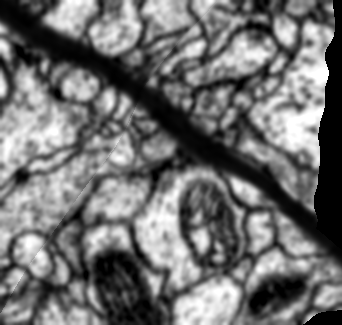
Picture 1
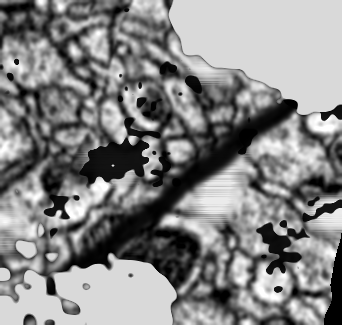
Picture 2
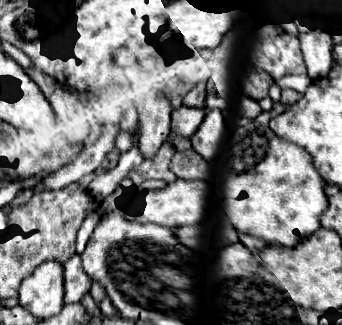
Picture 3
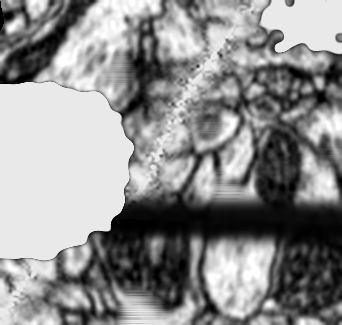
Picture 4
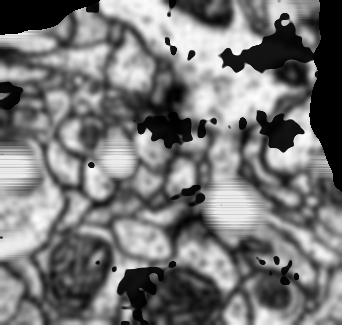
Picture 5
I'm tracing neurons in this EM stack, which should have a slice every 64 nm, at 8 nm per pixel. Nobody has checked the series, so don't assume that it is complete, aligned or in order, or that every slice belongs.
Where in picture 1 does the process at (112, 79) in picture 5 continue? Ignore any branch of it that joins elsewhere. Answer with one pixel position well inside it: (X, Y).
(119, 30)

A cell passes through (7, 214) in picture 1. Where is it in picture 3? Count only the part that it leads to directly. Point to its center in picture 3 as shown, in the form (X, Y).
(49, 226)

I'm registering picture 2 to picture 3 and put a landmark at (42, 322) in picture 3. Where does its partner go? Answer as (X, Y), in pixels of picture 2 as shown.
(268, 309)

